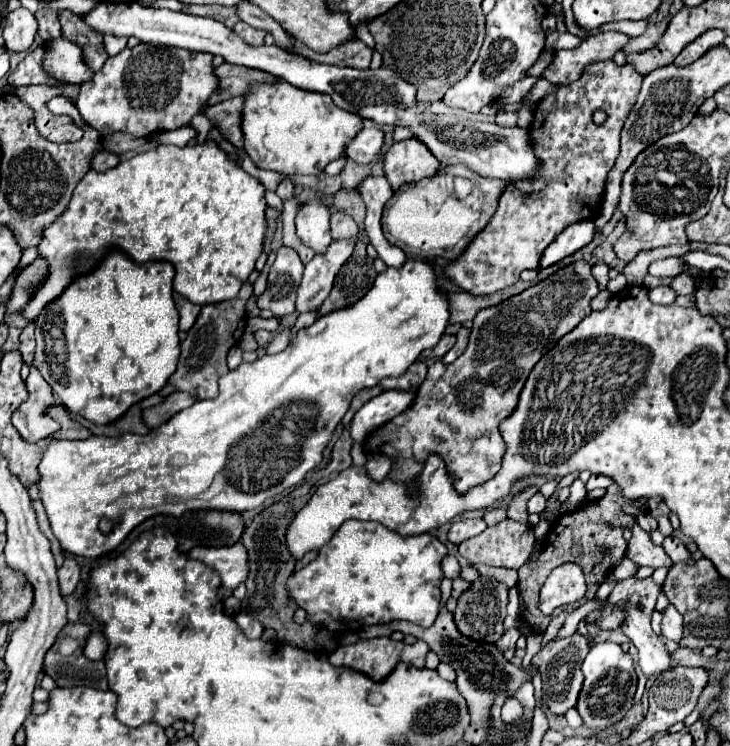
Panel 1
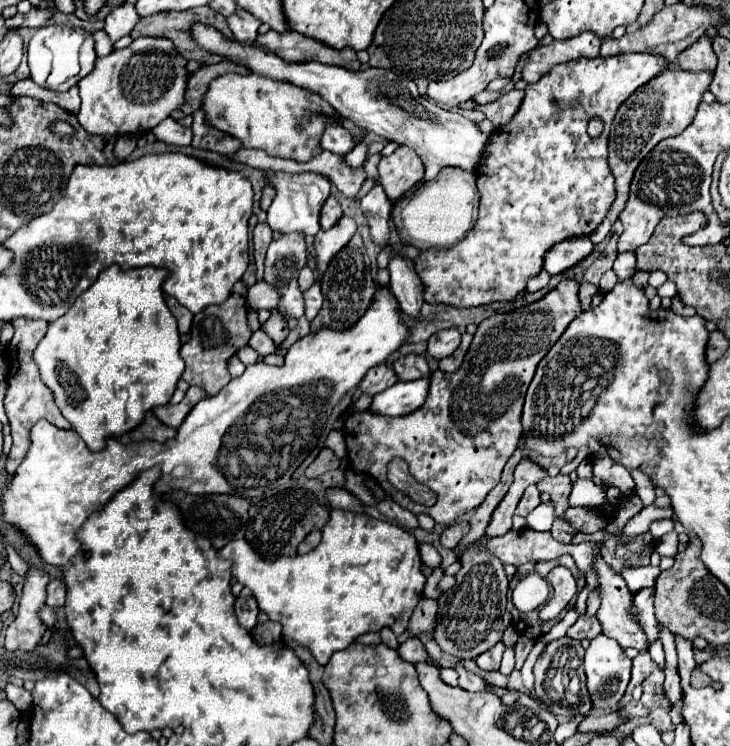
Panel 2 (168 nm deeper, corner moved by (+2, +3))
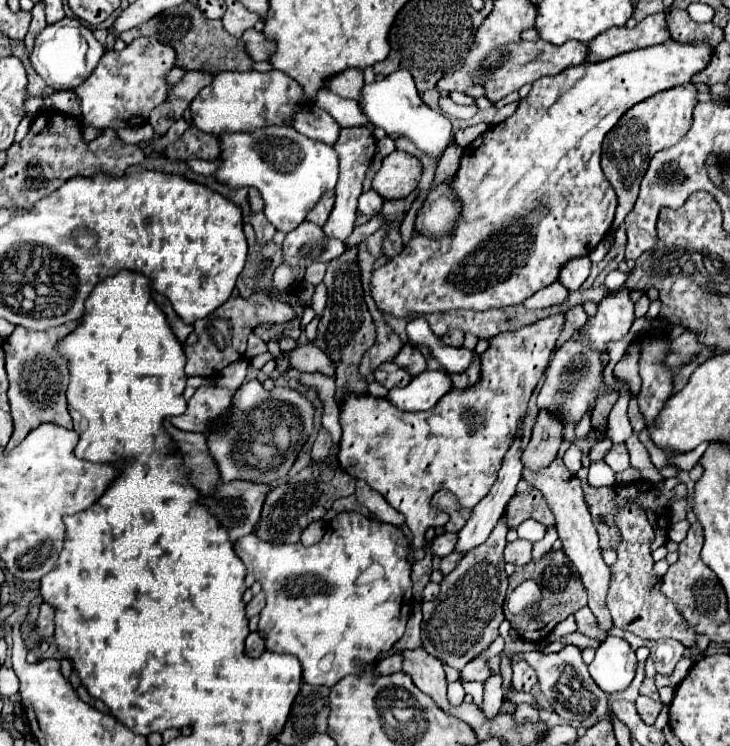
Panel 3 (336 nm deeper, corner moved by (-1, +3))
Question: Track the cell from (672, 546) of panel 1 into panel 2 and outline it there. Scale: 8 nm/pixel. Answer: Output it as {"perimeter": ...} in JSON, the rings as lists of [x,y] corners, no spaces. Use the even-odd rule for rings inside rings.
{"perimeter":[[[669,532],[655,542],[655,552],[659,556],[675,556],[677,554],[677,532]]]}

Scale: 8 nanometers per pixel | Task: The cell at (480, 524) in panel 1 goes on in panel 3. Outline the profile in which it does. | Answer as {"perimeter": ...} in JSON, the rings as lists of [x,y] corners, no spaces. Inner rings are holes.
{"perimeter":[[[448,532],[436,536],[436,538],[432,540],[432,544],[430,544],[430,552],[432,552],[434,556],[440,556],[440,558],[448,556],[448,554],[454,550],[454,546],[456,546],[456,538],[458,538],[456,534],[448,534]]]}

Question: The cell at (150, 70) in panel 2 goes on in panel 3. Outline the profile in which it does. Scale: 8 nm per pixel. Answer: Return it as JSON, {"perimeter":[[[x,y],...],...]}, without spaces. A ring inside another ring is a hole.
{"perimeter":[[[136,38],[122,52],[108,50],[86,82],[74,88],[84,114],[84,124],[104,130],[122,126],[128,120],[136,120],[138,124],[146,122],[150,110],[166,100],[168,84],[164,78],[172,70],[174,60],[176,54],[172,46],[160,44],[156,38]]]}

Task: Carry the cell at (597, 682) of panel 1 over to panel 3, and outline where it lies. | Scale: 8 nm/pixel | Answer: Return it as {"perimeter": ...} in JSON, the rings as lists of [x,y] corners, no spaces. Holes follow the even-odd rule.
{"perimeter":[[[608,636],[598,648],[596,658],[588,666],[594,682],[608,694],[622,692],[634,678],[638,658],[630,644],[622,638]]]}

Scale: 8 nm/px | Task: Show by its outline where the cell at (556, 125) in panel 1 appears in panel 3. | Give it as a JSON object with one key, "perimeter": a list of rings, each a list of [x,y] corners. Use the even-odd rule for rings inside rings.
{"perimeter":[[[668,40],[604,62],[584,62],[556,76],[536,80],[508,120],[488,128],[464,148],[460,168],[452,182],[452,190],[462,204],[454,230],[442,238],[428,238],[414,232],[402,252],[372,274],[370,290],[378,310],[396,318],[456,308],[490,310],[522,304],[538,290],[556,282],[560,268],[572,258],[588,256],[608,234],[614,220],[616,194],[608,180],[604,180],[600,168],[604,136],[634,104],[658,92],[688,84],[696,72],[708,66],[712,52],[714,46],[708,42],[680,44]]]}

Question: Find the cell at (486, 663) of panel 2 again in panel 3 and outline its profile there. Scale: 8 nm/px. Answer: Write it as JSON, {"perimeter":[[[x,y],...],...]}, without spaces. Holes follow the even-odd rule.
{"perimeter":[[[474,658],[472,662],[468,662],[468,664],[462,668],[462,672],[460,672],[460,682],[472,682],[472,680],[484,682],[488,676],[490,676],[490,672],[488,672],[486,662],[484,662],[482,658]]]}

